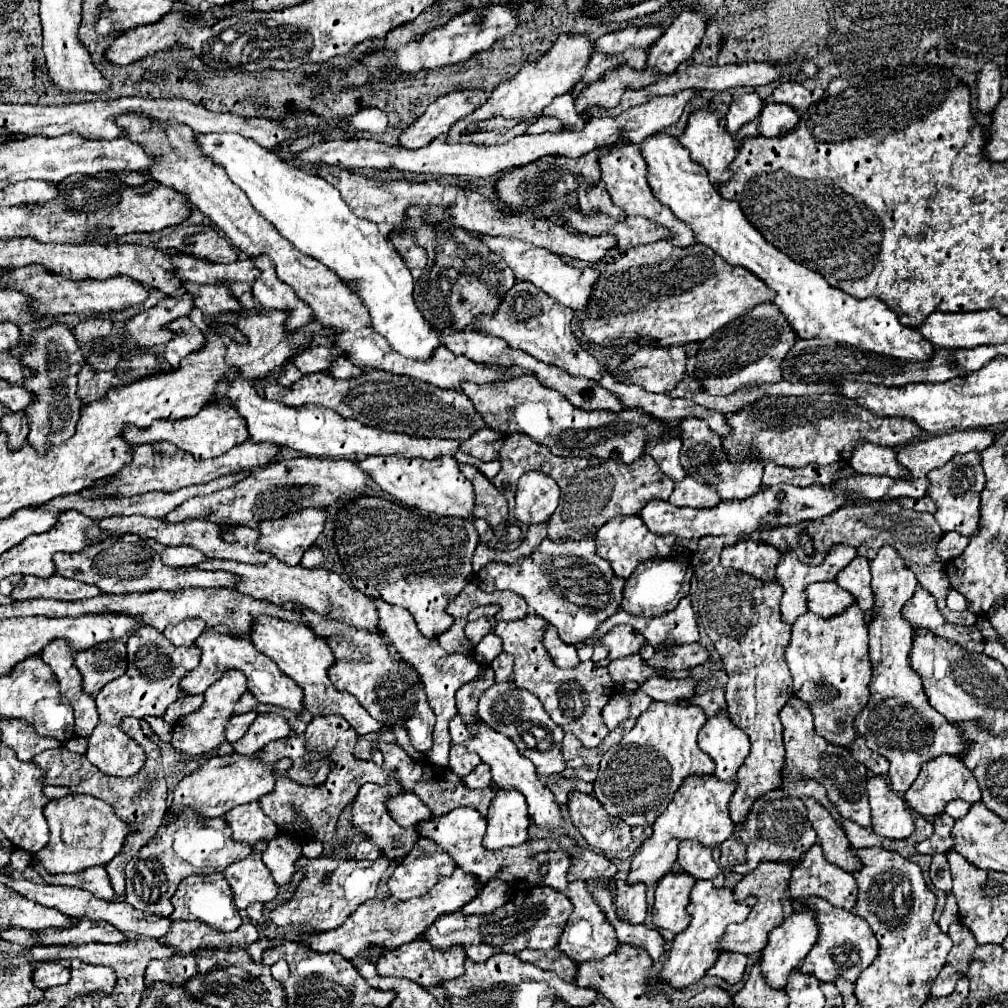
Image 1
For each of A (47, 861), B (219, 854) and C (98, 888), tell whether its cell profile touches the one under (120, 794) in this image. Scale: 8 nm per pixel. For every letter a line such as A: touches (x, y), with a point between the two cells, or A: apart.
A: touches (115, 813)
B: touches (135, 855)
C: touches (111, 882)

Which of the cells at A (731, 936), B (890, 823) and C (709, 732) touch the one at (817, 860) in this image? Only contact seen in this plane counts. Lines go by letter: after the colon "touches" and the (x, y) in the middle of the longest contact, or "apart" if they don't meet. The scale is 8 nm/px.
A: touches (792, 871)
B: apart
C: apart

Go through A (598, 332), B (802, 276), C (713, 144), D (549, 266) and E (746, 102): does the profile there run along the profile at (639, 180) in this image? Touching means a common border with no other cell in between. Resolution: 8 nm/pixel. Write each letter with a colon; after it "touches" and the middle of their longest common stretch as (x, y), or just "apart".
A: touches (678, 245)
B: touches (661, 201)
C: apart
D: apart
E: apart

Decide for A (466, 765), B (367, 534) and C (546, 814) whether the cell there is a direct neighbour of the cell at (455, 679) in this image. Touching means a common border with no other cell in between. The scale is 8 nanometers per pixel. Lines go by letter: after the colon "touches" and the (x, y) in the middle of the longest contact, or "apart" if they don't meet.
A: touches (448, 755)
B: touches (407, 611)
C: touches (448, 727)

